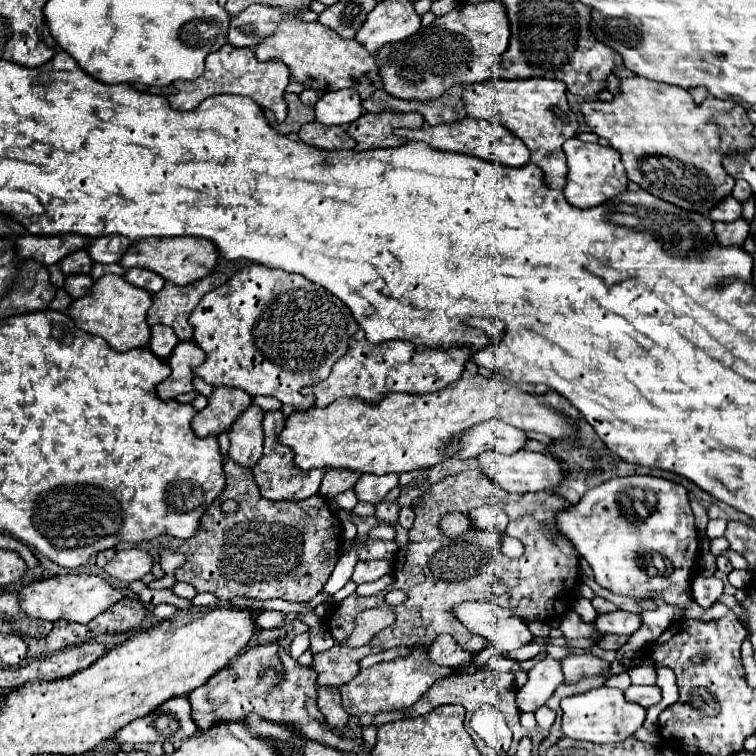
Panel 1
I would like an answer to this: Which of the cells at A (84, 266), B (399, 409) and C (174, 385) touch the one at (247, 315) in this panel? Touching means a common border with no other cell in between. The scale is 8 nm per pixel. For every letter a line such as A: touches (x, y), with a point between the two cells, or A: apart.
A: apart
B: touches (306, 409)
C: touches (204, 354)

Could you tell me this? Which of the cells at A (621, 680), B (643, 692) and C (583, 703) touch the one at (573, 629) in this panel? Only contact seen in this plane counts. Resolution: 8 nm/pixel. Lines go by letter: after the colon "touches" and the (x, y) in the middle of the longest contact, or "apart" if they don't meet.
A: apart
B: apart
C: apart

